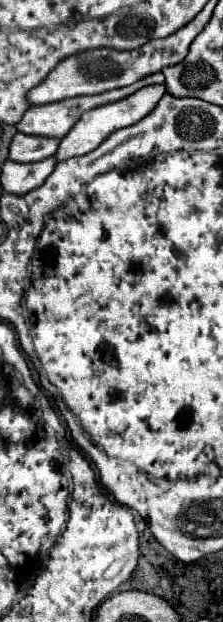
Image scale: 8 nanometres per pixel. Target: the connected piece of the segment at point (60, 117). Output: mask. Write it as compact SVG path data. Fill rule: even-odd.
M157 72L157 74L151 74L151 76L147 76L147 78L141 78L139 82L131 84L131 86L117 88L117 90L109 90L109 92L103 92L103 94L95 94L95 96L75 96L75 98L67 98L67 100L59 100L59 102L43 104L43 106L31 106L31 110L27 110L25 116L21 118L21 122L17 124L17 130L23 132L23 134L33 134L33 136L53 136L53 138L63 138L63 136L75 126L75 122L81 118L83 112L93 110L93 108L103 106L103 104L111 104L111 102L123 100L123 98L135 94L137 90L145 88L145 86L151 86L151 84L163 84L163 82L165 82L163 74Z

